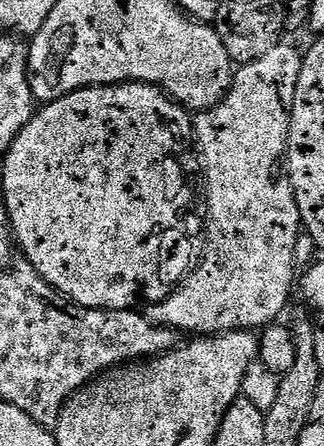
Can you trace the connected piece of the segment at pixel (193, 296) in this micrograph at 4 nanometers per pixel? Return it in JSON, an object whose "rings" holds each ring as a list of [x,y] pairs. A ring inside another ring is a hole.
{"rings":[[[278,44],[272,46],[270,50],[268,50],[267,52],[263,52],[263,56],[259,56],[259,60],[238,65],[233,75],[233,82],[229,86],[229,91],[225,93],[225,99],[223,99],[219,104],[215,104],[209,110],[202,110],[196,115],[195,146],[197,142],[198,148],[201,149],[201,158],[203,161],[205,161],[205,190],[207,193],[209,193],[209,199],[207,199],[205,202],[205,210],[203,209],[203,253],[200,255],[199,261],[196,263],[195,269],[192,271],[192,273],[188,275],[188,277],[186,277],[182,285],[178,286],[177,289],[174,290],[173,293],[165,299],[165,301],[154,302],[148,307],[147,317],[149,317],[149,319],[152,320],[156,326],[170,326],[170,328],[178,332],[184,332],[184,330],[186,330],[186,332],[189,333],[189,336],[216,336],[219,334],[227,334],[231,330],[248,330],[250,332],[257,332],[270,324],[276,323],[278,319],[280,319],[277,317],[279,317],[280,314],[284,312],[285,305],[287,305],[289,302],[289,293],[291,293],[292,290],[293,292],[295,290],[295,274],[293,278],[293,270],[295,271],[295,240],[300,234],[303,233],[303,227],[300,218],[299,208],[296,206],[295,192],[292,190],[292,182],[289,179],[288,174],[286,174],[286,167],[283,165],[283,163],[286,161],[286,147],[289,144],[290,110],[293,106],[293,101],[295,100],[296,84],[299,83],[303,54],[301,50],[297,51],[295,47],[285,45],[286,44]]]}

